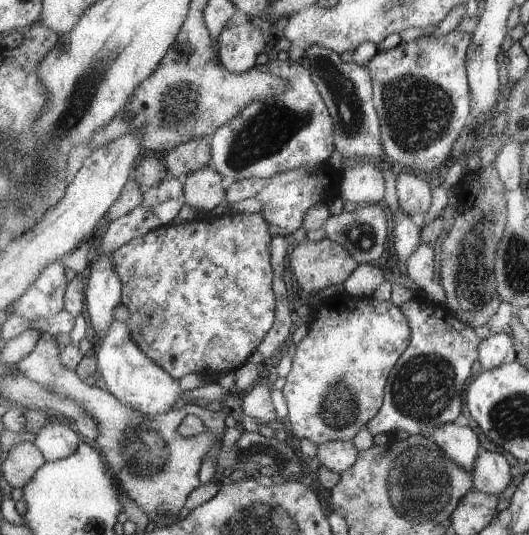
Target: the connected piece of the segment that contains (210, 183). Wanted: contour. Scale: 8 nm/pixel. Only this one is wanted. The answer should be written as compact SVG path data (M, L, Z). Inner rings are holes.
M210 167L201 168L187 176L184 203L196 210L215 210L227 198L225 178L221 172Z

